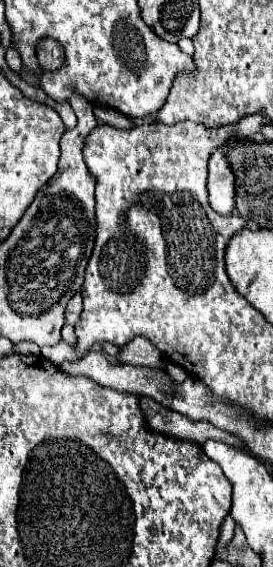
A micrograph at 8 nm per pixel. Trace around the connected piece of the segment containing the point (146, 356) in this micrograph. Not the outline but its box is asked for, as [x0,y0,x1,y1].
[117,337,167,367]

